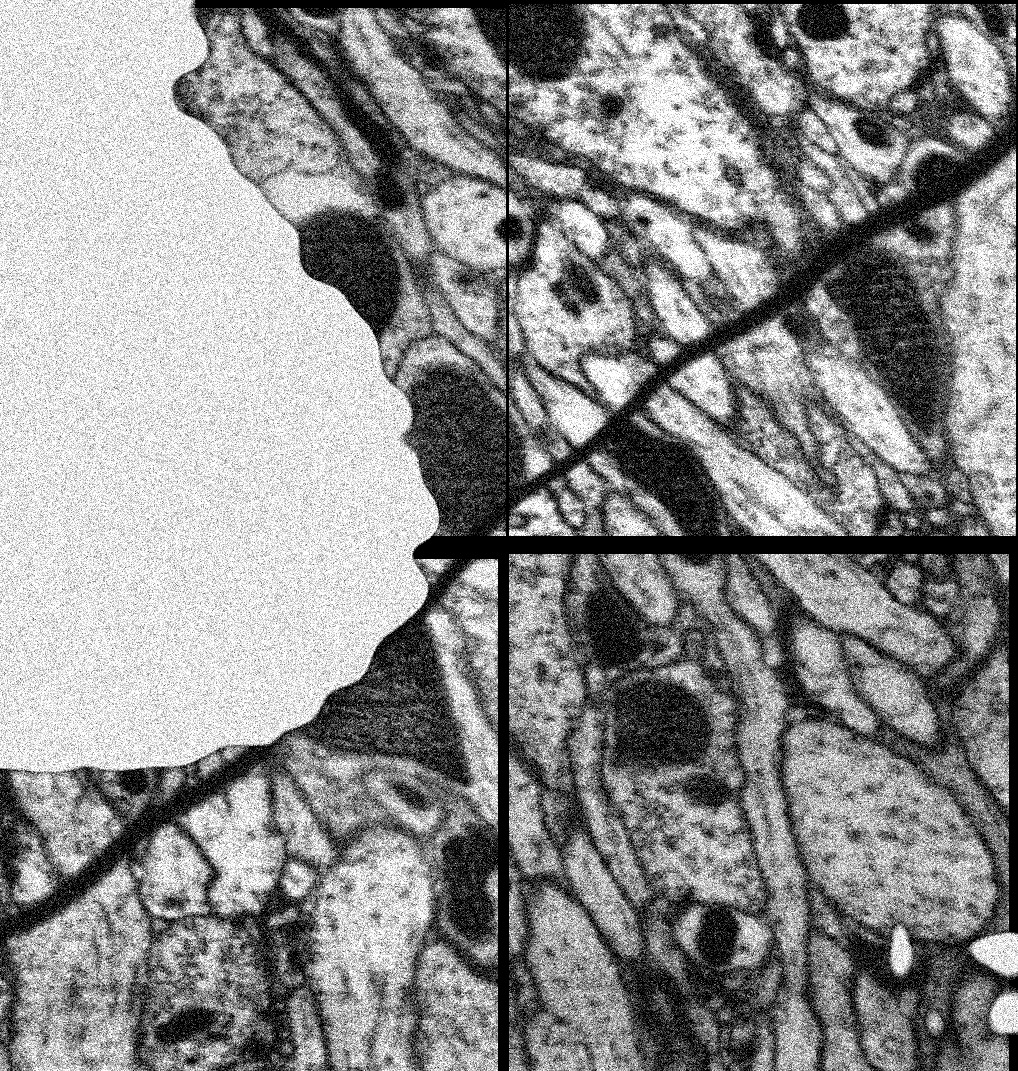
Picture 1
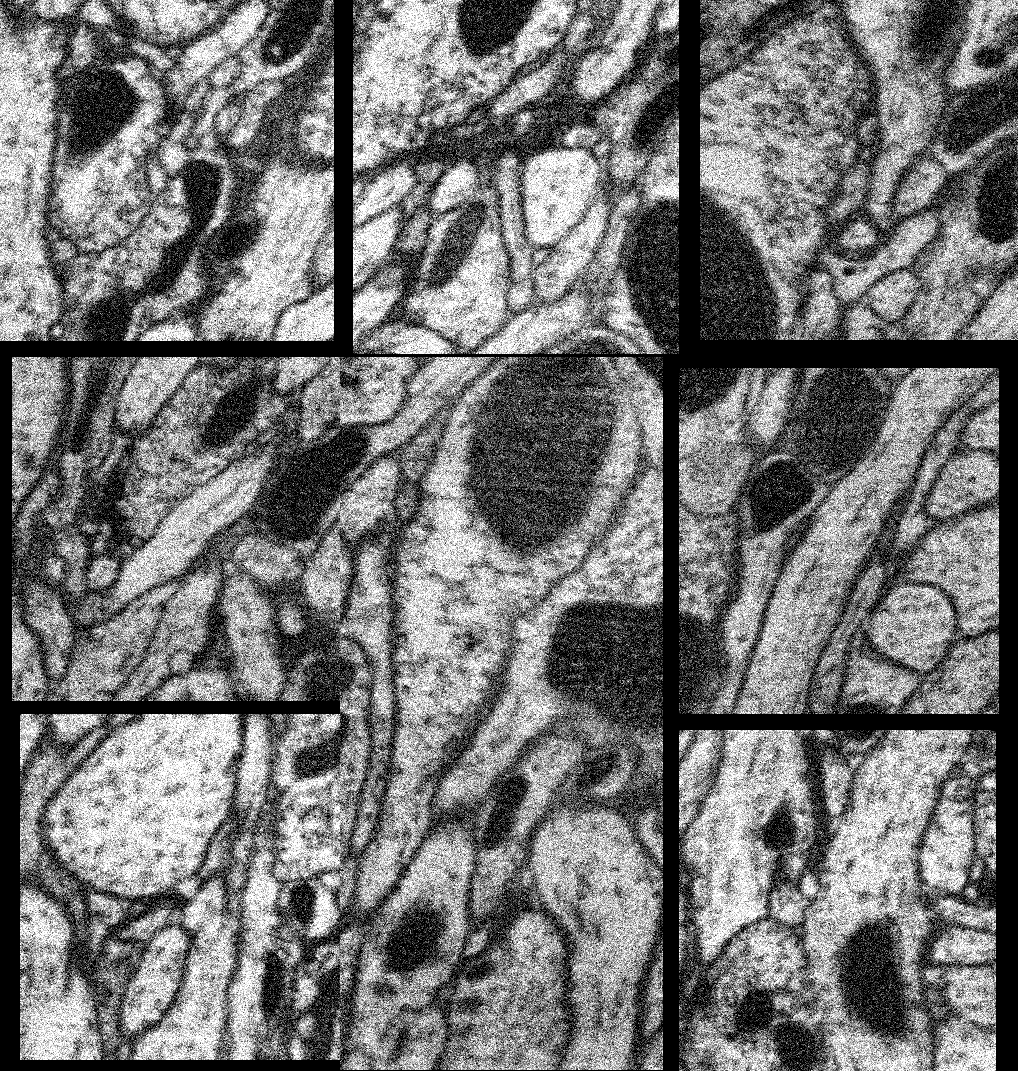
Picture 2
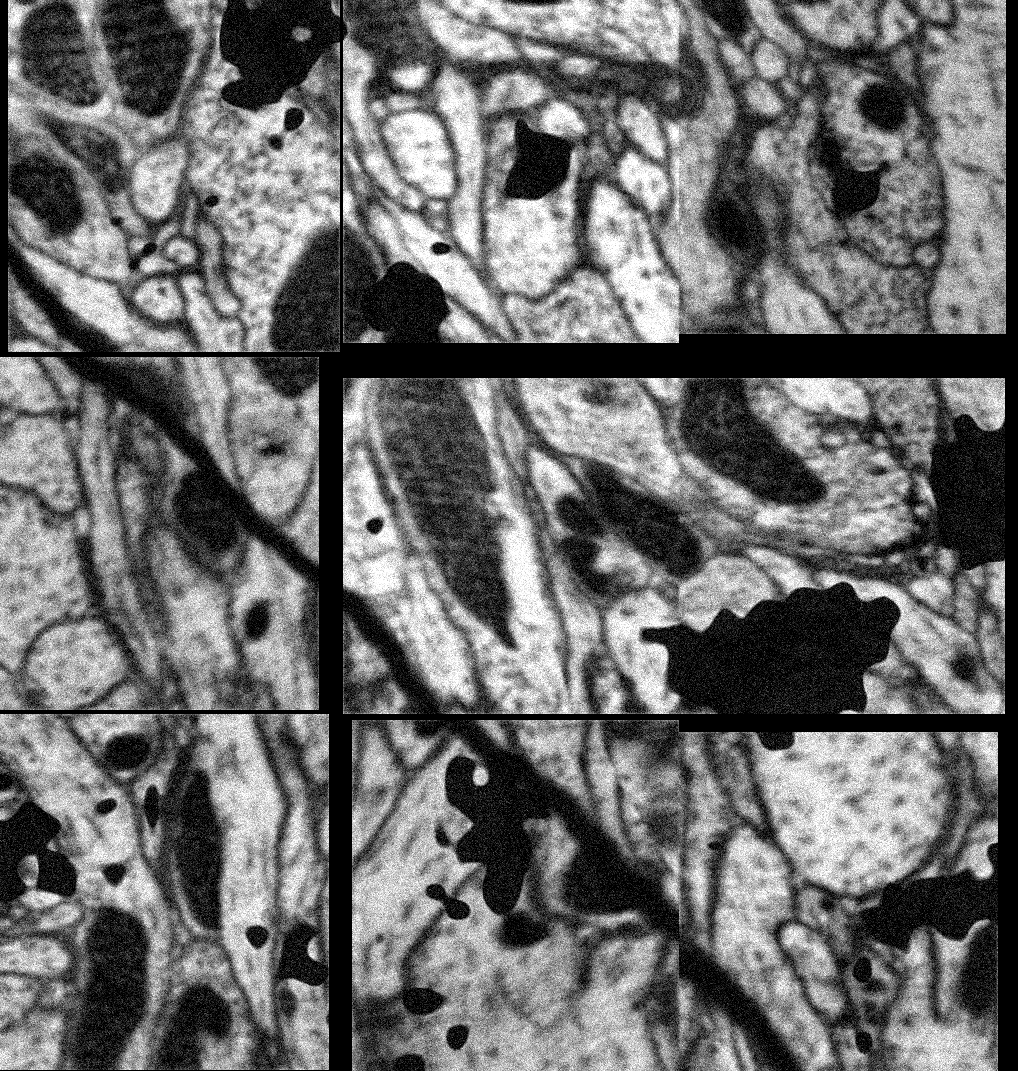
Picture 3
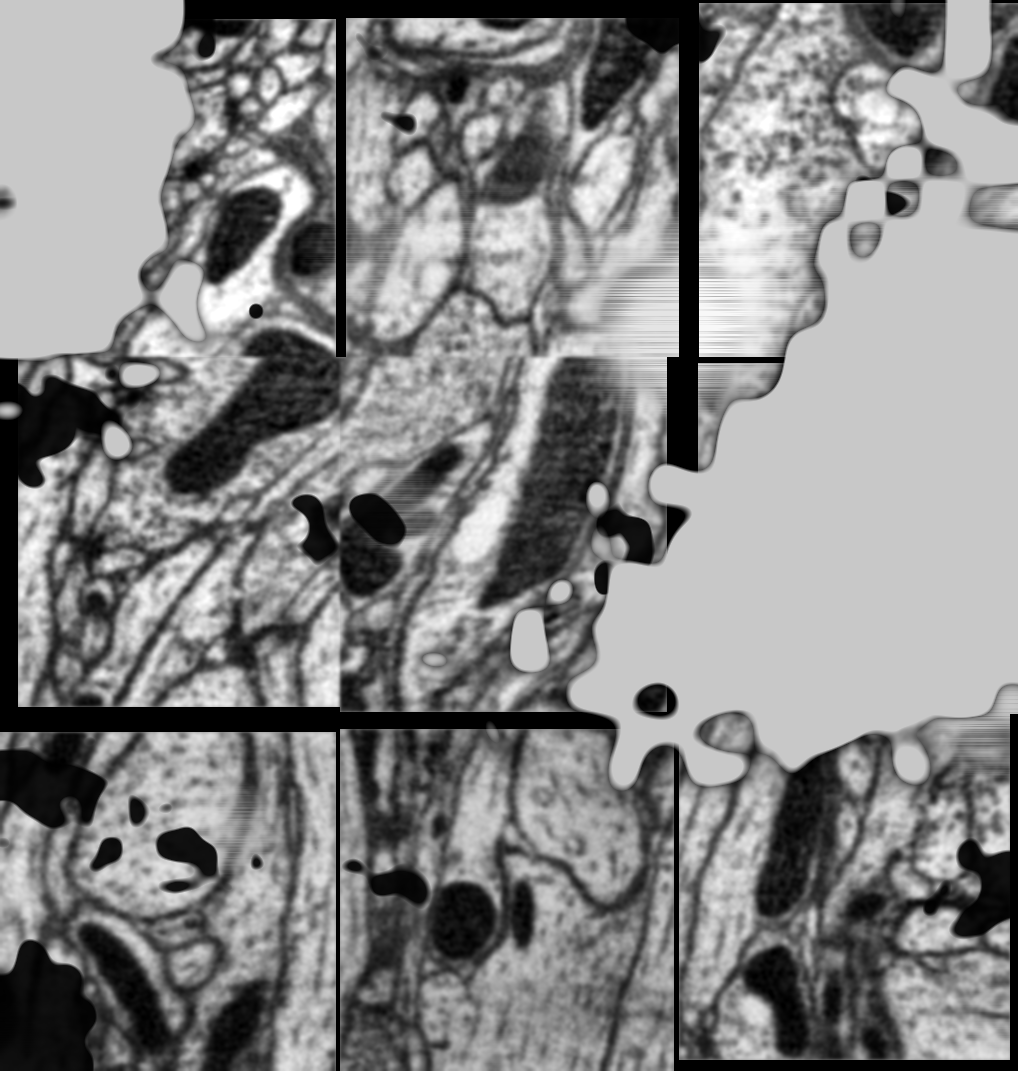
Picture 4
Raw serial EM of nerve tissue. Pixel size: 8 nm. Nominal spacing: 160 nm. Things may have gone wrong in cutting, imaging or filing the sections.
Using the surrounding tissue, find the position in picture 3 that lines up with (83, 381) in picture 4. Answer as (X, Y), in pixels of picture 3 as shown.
(920, 431)

